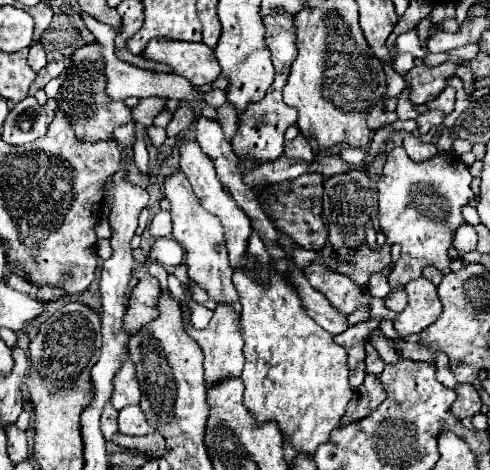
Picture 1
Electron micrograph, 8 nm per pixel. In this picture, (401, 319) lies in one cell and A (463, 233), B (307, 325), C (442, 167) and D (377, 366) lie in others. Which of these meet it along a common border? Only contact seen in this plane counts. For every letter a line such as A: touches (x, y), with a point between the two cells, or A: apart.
A: apart
B: apart
C: touches (411, 280)
D: apart

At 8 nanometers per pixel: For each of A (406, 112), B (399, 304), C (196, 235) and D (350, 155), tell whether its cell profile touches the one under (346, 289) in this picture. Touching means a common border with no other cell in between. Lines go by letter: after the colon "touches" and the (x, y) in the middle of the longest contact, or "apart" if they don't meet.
A: apart
B: touches (387, 307)
C: apart
D: apart

